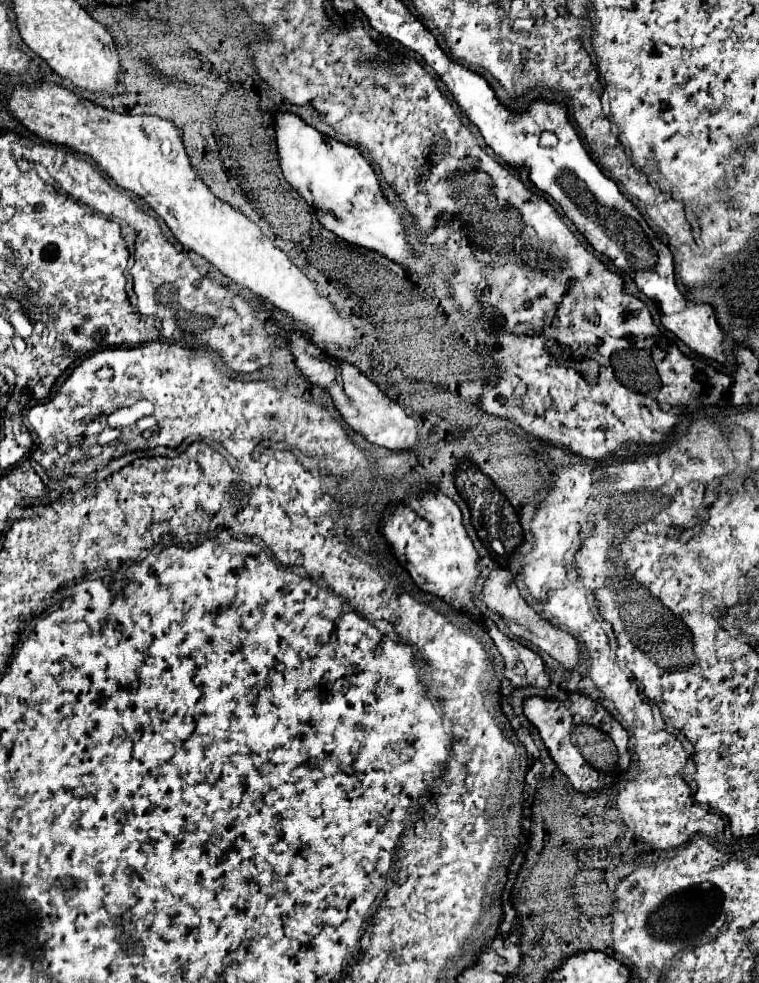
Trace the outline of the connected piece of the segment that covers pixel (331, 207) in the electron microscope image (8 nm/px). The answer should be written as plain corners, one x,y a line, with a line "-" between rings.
278,111
274,115
274,131
284,179
306,199
306,203
310,203
310,207
314,207
324,229
348,243
388,255
388,259
408,267
410,271
430,271
430,267
412,253
412,247
404,237
398,211
382,195
372,167
356,147
322,135
298,115
288,111

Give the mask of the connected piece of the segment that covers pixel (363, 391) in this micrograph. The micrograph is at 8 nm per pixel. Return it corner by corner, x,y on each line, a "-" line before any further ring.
292,331
292,357
296,369
310,381
310,385
324,389
336,411
342,415
342,419
358,433
362,433
370,443
400,451
400,449
414,449
416,445
416,421
404,413
404,409
390,401
364,373
360,373
354,365
336,361
334,357
328,357
316,343
306,339
300,331

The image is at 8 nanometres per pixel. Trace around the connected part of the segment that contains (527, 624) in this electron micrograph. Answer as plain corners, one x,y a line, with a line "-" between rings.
492,569
490,575
484,579
484,603
502,615
504,623
508,625
508,629
518,637
518,639
524,639
524,641
530,641
534,645
538,645
542,651
546,651
550,657
554,657
558,663
562,663
566,669
574,669
580,661
580,649
578,649
578,643
576,639
566,633
566,631
560,631
558,627
554,627
552,623
548,623
546,619
542,619
522,597
520,597
520,591
512,579
512,573
508,569

